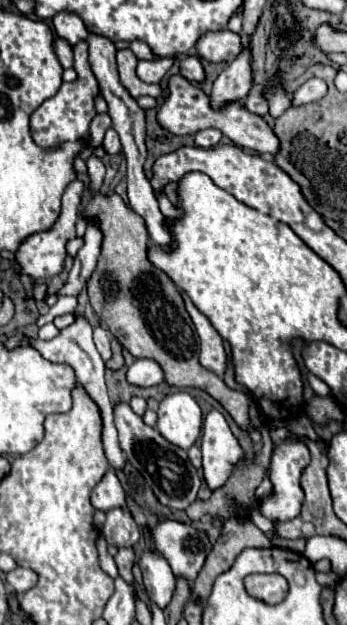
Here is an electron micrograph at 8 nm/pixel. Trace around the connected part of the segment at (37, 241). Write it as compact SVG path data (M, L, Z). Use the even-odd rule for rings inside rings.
M72 180L68 184L68 188L64 190L62 196L62 212L58 222L54 224L52 230L48 232L40 232L40 234L32 234L30 238L26 238L20 246L20 250L16 252L16 260L22 264L22 270L32 276L34 280L50 280L52 276L56 276L58 272L62 272L64 268L64 260L66 260L66 244L68 240L72 240L74 234L74 224L78 220L78 206L82 204L82 196L84 196L84 182L82 180Z

